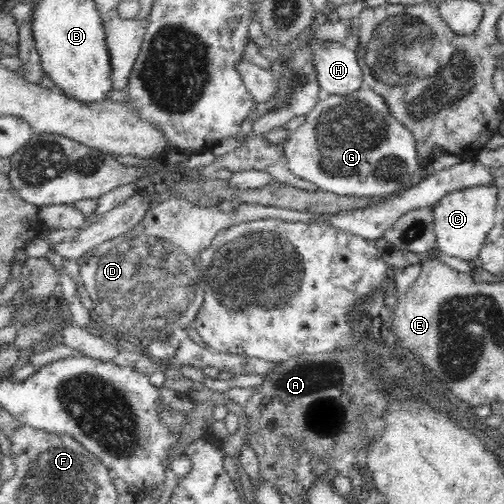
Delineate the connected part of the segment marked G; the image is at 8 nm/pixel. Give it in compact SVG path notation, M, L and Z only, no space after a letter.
M365 85L348 95L323 95L314 109L307 114L304 124L284 143L280 162L294 176L313 182L325 192L368 199L376 196L396 196L408 190L415 183L418 168L422 167L414 134L396 120L384 96Z

